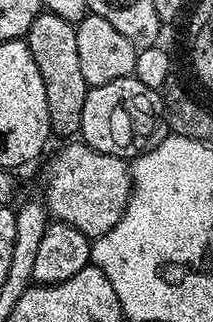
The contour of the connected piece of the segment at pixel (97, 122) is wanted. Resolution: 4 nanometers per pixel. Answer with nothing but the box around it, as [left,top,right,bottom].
[79,74,169,158]

